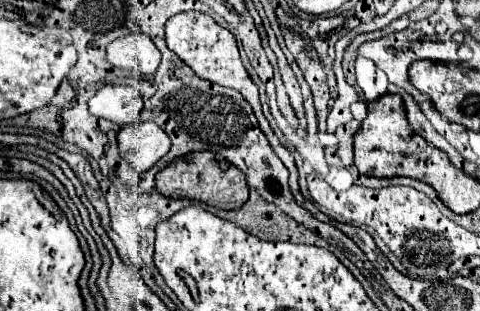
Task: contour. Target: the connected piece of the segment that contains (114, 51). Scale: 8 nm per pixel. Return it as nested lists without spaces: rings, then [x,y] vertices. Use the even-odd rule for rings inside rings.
[[[130,33],[108,45],[106,61],[118,69],[154,73],[160,65],[160,51],[144,33]]]

